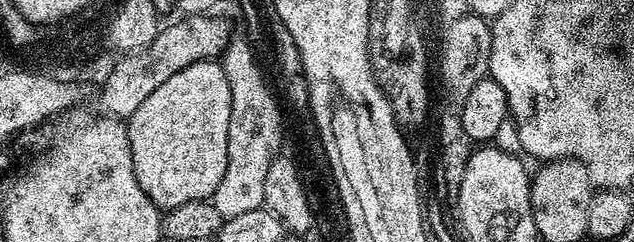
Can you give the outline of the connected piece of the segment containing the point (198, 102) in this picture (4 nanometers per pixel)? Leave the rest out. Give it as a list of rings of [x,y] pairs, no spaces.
[[[217,60],[201,61],[184,71],[176,71],[172,79],[160,83],[135,113],[128,118],[132,167],[136,171],[136,183],[152,199],[160,211],[180,207],[180,203],[192,203],[213,198],[220,179],[224,179],[224,167],[228,167],[228,119],[232,115],[232,91]]]

